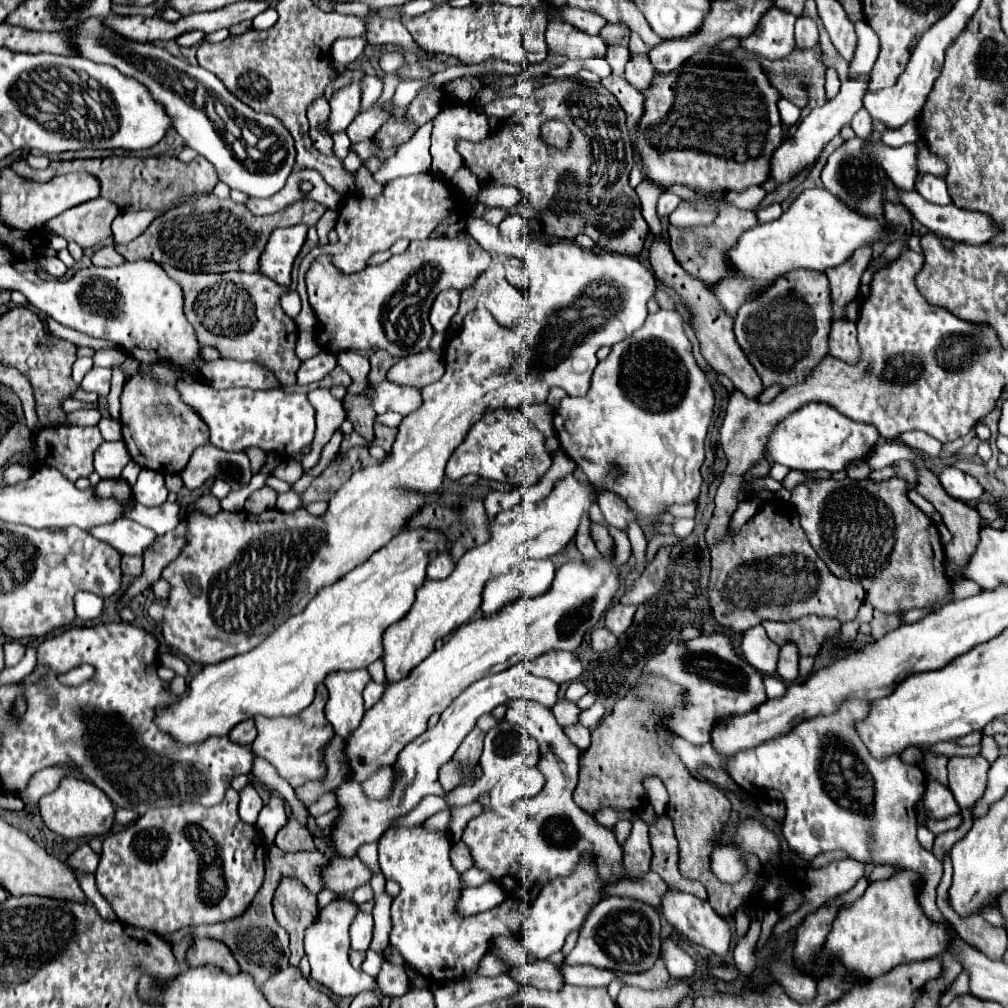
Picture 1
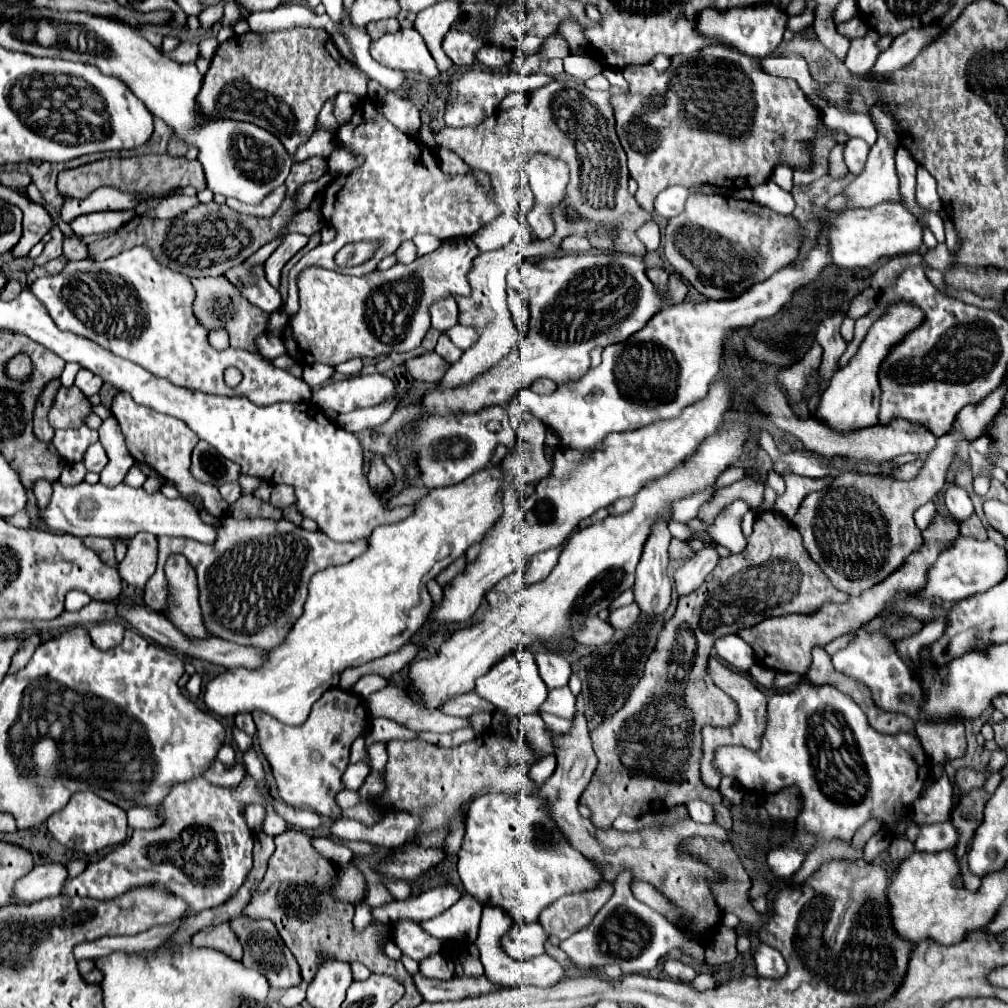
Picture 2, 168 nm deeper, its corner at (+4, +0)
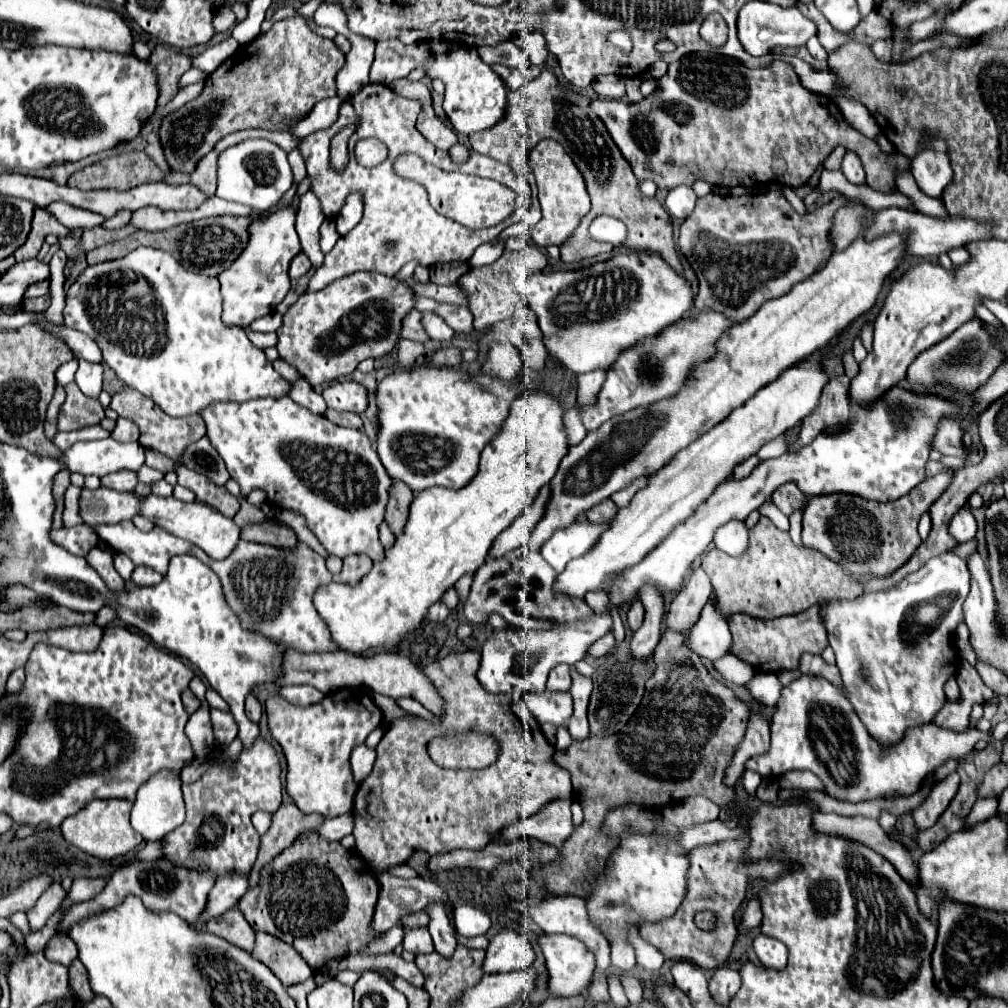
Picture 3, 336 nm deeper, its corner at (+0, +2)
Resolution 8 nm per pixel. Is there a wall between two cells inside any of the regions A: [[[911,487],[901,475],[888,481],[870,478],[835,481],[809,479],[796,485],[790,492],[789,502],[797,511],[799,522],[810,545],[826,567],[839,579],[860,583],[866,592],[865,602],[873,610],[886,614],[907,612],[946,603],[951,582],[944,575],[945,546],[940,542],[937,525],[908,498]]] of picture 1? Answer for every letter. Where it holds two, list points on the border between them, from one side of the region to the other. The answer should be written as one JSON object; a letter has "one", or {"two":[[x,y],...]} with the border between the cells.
{"A":"one"}

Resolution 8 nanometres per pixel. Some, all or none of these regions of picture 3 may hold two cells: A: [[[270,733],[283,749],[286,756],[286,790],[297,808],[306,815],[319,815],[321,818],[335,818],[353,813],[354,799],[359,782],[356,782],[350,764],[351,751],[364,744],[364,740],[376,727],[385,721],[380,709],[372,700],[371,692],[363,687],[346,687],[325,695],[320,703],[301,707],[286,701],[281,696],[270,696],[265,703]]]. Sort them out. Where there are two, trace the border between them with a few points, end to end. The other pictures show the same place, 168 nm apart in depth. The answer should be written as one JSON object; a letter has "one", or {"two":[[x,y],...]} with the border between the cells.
{"A":"one"}

